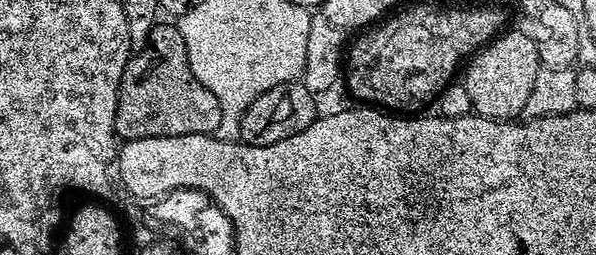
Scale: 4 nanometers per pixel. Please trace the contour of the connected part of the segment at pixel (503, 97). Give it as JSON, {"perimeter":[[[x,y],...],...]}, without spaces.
{"perimeter":[[[503,32],[489,45],[478,50],[465,66],[464,84],[472,99],[474,113],[493,121],[508,121],[517,118],[532,95],[532,83],[540,68],[538,44],[526,33]]]}

